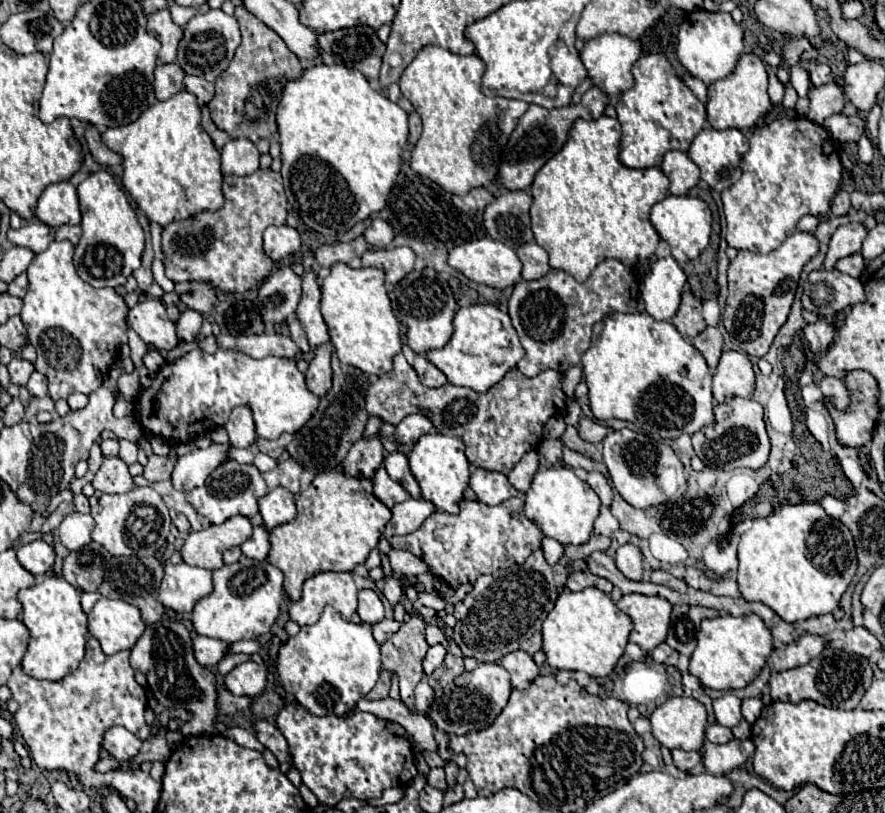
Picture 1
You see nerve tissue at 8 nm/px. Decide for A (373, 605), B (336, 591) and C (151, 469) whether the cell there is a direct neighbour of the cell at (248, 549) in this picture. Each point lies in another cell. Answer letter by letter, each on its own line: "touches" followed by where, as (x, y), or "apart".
A: apart
B: apart
C: apart

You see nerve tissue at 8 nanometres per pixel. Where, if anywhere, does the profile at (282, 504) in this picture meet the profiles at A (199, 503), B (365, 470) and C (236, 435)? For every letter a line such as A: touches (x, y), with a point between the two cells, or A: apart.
A: touches (258, 504)
B: apart
C: apart

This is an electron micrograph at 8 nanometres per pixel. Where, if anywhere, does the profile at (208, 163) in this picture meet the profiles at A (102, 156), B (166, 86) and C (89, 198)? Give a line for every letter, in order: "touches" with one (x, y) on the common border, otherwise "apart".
A: touches (111, 149)
B: touches (170, 96)
C: touches (120, 186)

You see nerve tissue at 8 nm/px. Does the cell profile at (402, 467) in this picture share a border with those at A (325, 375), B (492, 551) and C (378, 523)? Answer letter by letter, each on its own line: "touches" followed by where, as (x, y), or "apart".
A: apart
B: apart
C: apart

